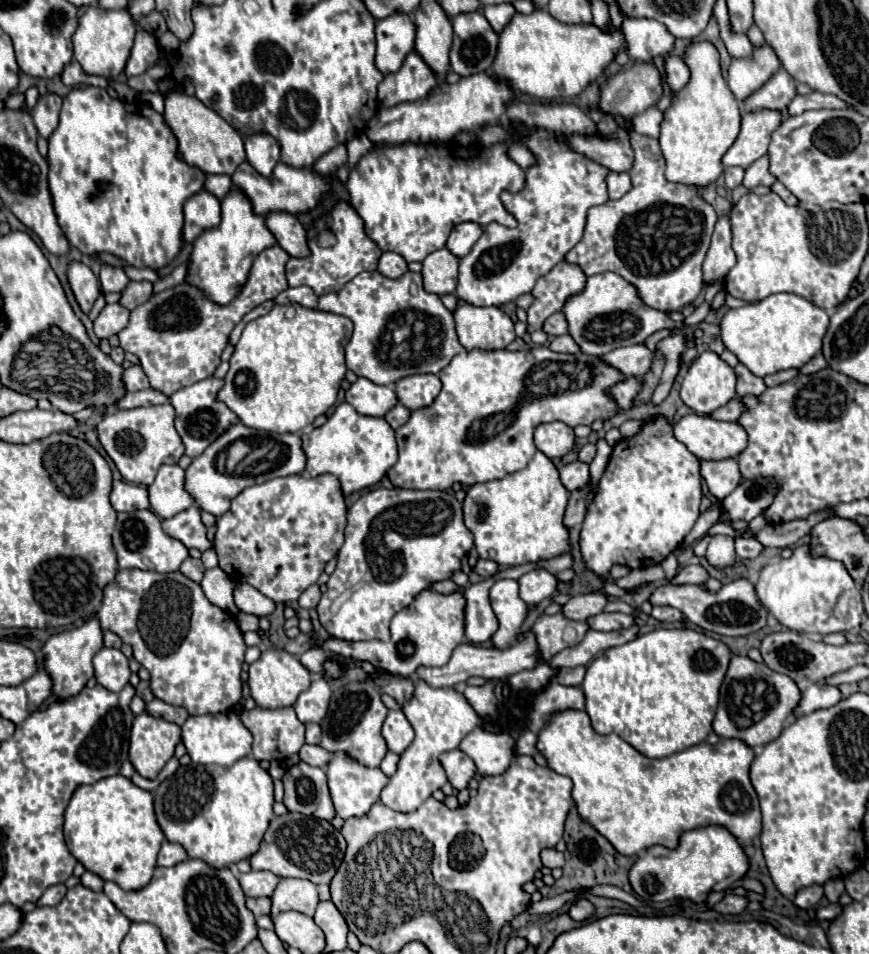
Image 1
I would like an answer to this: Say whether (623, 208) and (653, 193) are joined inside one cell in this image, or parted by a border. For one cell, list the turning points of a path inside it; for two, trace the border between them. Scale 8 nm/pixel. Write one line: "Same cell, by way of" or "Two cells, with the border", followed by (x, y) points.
Same cell, by way of (637, 198)

